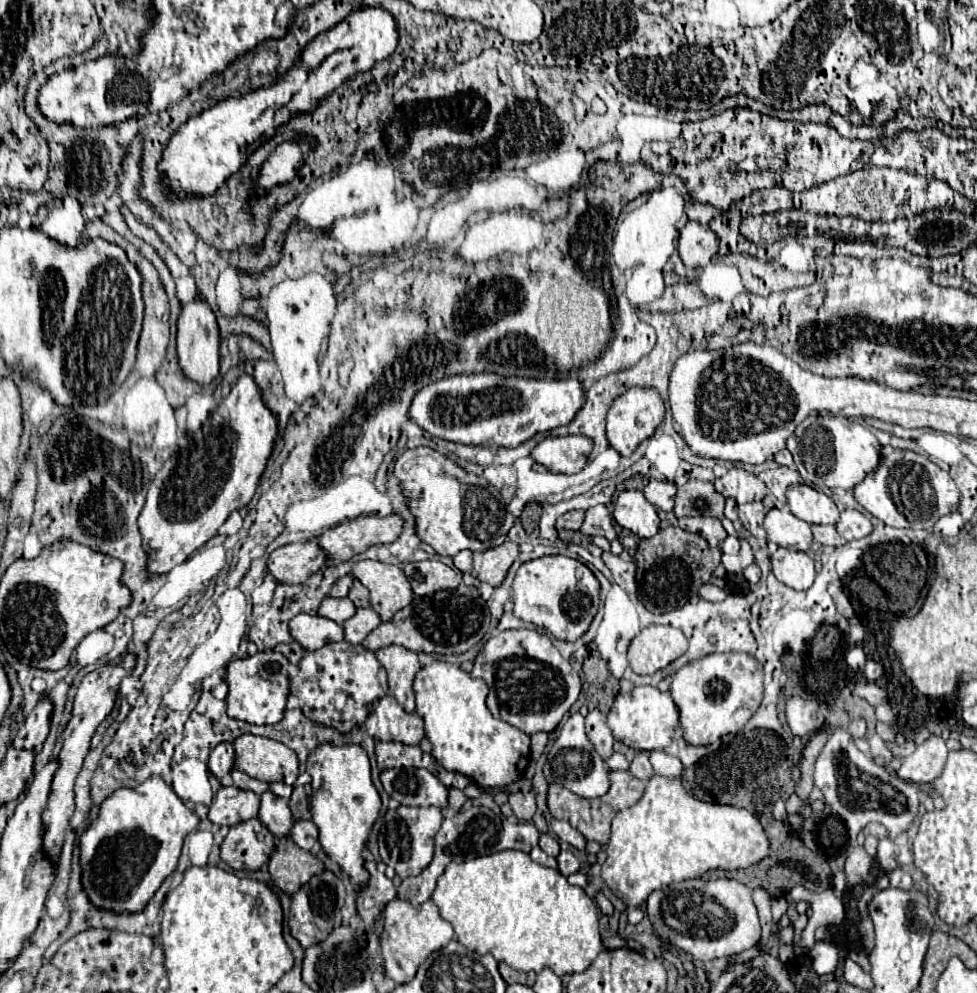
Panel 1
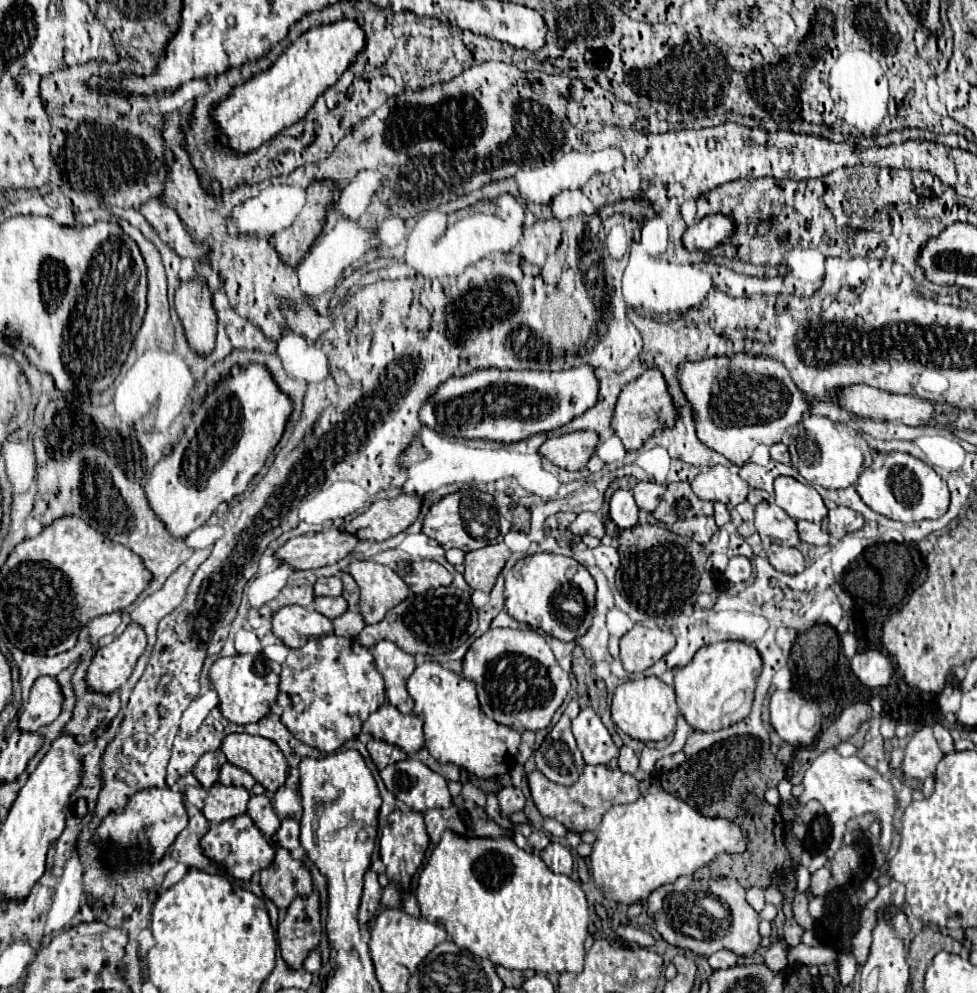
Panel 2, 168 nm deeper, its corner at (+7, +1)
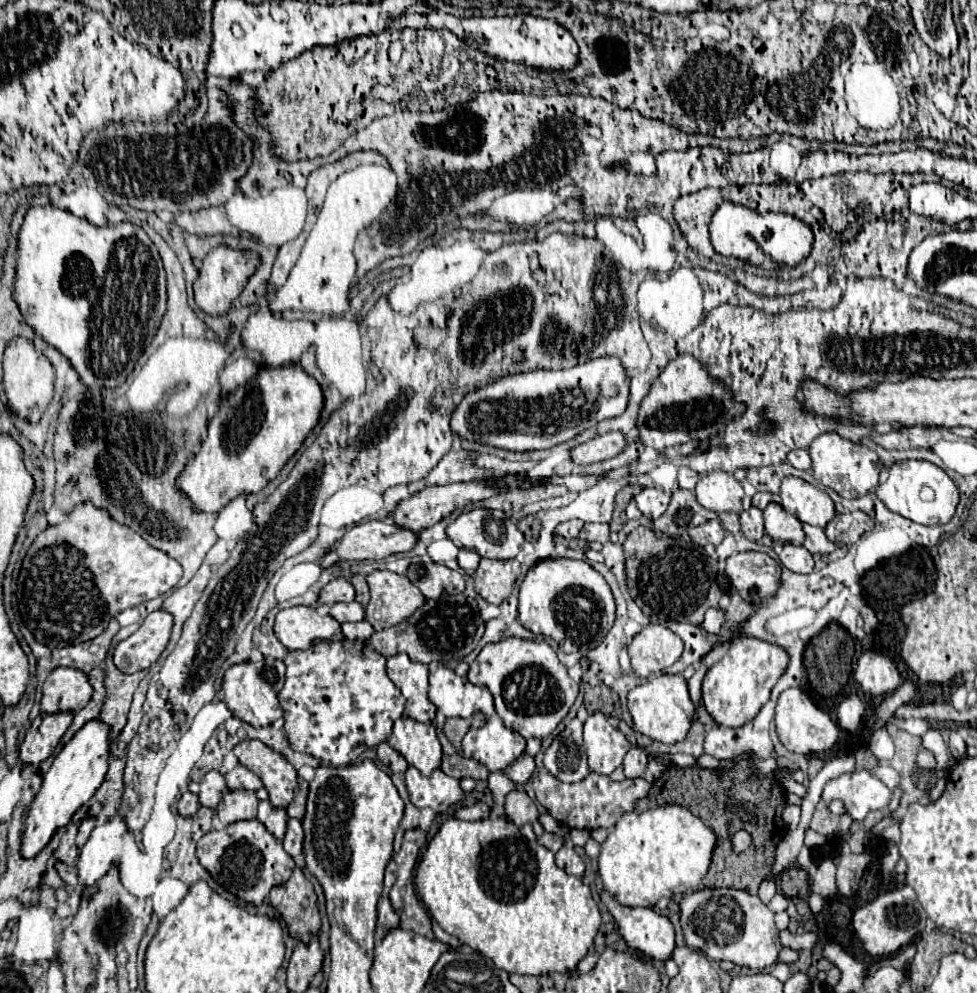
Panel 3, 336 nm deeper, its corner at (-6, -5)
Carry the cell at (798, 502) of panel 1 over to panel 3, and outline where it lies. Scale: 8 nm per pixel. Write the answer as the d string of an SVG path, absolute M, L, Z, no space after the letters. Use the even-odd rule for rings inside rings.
M785 477L779 495L783 509L803 523L825 527L835 515L831 497L799 477Z

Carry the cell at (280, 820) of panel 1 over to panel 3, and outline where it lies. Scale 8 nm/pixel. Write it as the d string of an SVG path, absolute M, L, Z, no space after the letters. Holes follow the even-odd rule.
M261 801L257 819L267 827L267 831L271 835L275 835L279 841L283 839L285 827L287 827L287 813L285 813L285 809L277 809L269 801Z

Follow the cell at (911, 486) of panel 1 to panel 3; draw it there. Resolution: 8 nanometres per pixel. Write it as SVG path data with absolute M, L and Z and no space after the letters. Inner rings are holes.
M899 459L899 463L889 469L887 481L879 485L877 495L887 505L887 509L923 525L949 523L959 503L959 491L949 475L941 467L921 459Z

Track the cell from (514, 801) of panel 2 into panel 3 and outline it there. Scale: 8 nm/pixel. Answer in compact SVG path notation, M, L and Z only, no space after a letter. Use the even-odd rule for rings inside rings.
M515 789L505 797L505 815L517 827L523 827L527 823L535 823L539 817L539 811L537 811L533 799L525 791Z

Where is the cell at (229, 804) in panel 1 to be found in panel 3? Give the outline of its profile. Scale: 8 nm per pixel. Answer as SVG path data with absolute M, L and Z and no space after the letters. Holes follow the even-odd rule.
M227 791L217 805L217 817L223 825L243 821L243 819L255 819L257 817L257 803L253 791Z

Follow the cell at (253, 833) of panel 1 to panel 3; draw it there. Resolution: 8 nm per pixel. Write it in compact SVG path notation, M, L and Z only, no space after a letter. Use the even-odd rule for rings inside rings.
M257 819L231 823L219 831L213 829L205 833L197 841L197 853L199 863L211 873L213 881L251 905L261 905L269 891L275 885L283 885L295 869L295 861L285 853L281 841L277 841Z

